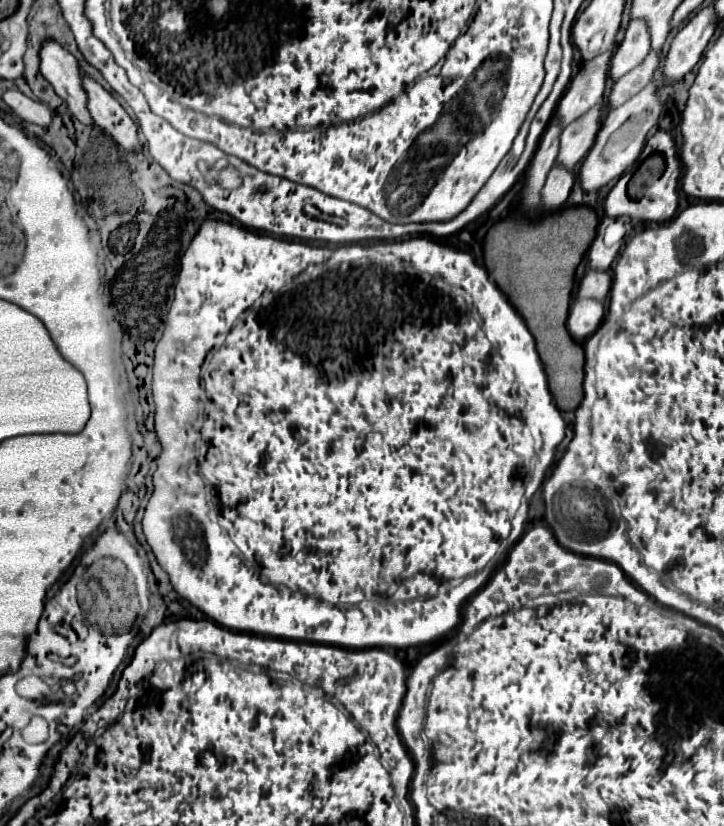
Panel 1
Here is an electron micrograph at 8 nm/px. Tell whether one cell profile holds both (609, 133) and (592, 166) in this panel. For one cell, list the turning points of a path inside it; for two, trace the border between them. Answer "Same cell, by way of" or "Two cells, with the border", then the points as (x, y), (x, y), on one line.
Same cell, by way of (592, 161)

